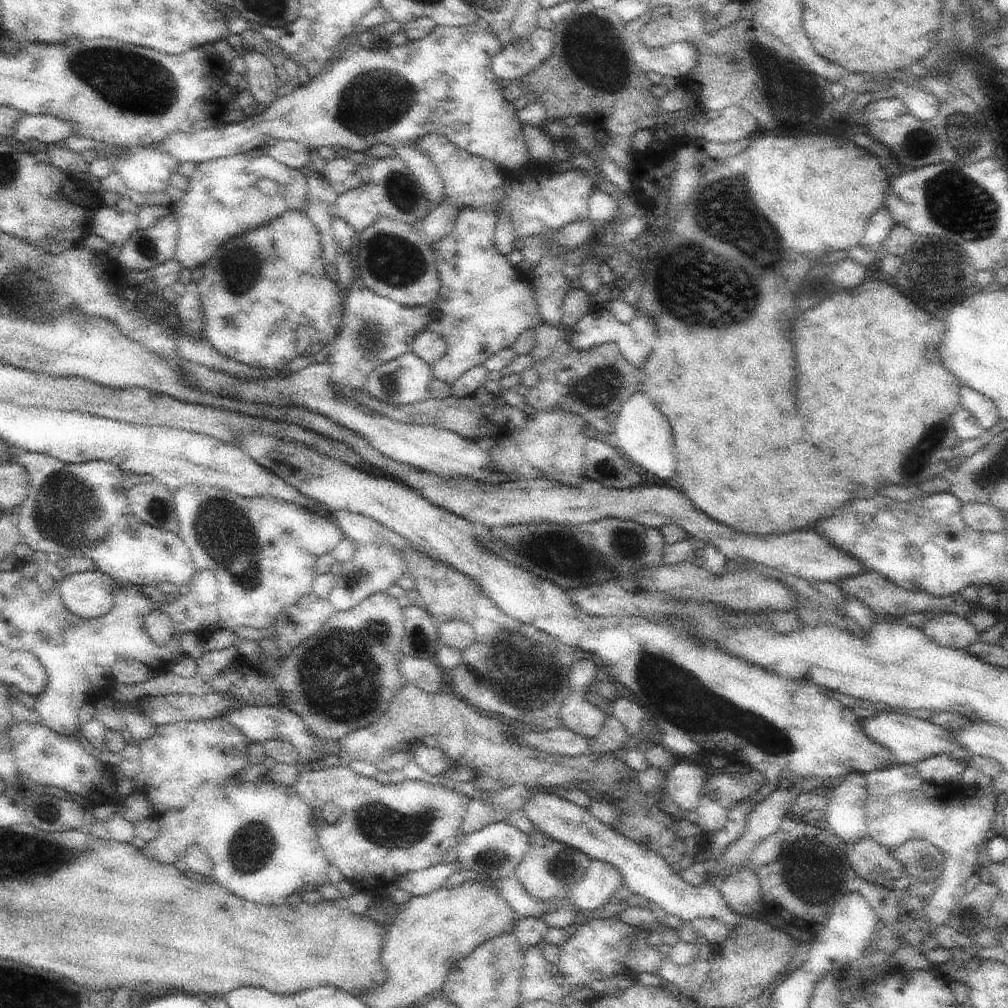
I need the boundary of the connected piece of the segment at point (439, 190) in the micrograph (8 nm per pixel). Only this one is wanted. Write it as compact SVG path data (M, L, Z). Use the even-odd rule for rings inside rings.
M399 146L395 151L423 186L429 202L429 212L433 211L437 205L442 204L445 192L442 177L435 164L427 153L419 151L416 147Z

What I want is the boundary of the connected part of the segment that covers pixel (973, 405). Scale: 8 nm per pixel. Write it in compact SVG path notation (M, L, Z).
M968 385L960 388L960 394L962 406L976 417L984 430L992 430L999 426L1002 415L989 396Z

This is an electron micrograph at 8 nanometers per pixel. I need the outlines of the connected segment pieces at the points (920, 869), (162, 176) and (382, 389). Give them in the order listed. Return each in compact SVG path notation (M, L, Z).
M924 839L906 841L899 849L890 852L911 872L914 880L934 884L943 873L945 860L941 850Z
M132 145L114 150L112 154L96 151L98 157L108 159L115 172L129 188L138 192L163 192L170 186L172 172L182 164L175 156L152 147Z
M409 352L373 370L368 377L366 390L376 400L395 405L407 405L432 397L431 386L434 381L433 366L413 352Z

